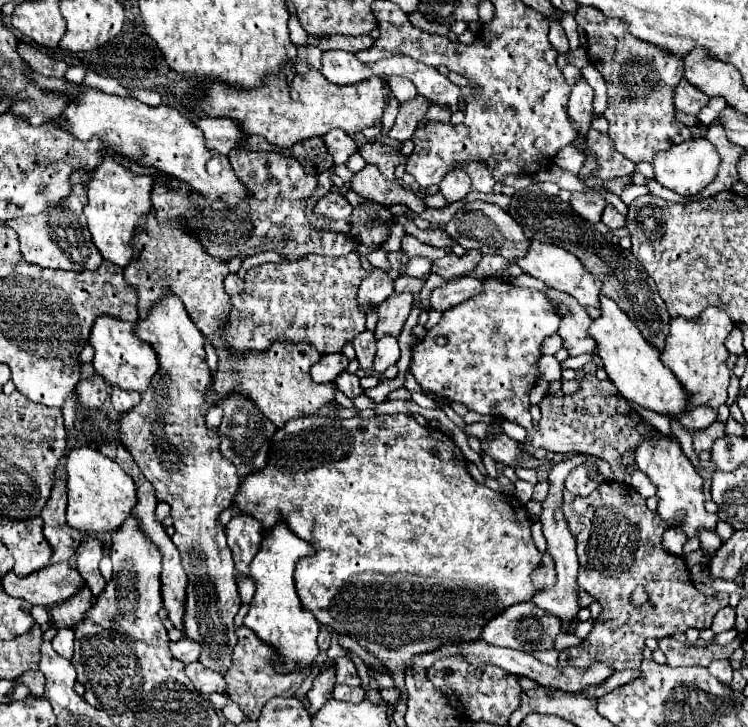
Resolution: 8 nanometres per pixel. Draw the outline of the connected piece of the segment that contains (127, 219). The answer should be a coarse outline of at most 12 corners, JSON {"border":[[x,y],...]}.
{"border":[[111,158],[89,172],[85,216],[105,260],[125,268],[151,210],[151,176]]}

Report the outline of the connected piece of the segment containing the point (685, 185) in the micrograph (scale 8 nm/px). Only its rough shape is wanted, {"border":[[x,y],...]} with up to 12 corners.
{"border":[[707,138],[655,154],[655,180],[683,196],[717,178]]}

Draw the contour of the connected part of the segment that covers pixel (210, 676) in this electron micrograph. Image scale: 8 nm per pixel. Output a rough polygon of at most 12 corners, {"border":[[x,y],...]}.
{"border":[[199,662],[185,666],[203,694],[227,692],[225,678]]}

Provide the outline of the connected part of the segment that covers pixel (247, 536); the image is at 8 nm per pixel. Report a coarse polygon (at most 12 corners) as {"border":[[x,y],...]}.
{"border":[[235,514],[225,526],[235,570],[249,576],[257,554],[261,522]]}

